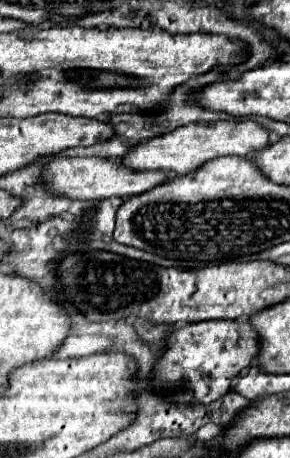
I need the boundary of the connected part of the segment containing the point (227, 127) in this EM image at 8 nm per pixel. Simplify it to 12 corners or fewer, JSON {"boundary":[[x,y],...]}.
{"boundary":[[248,121],[190,123],[136,145],[124,165],[188,175],[270,145]]}

